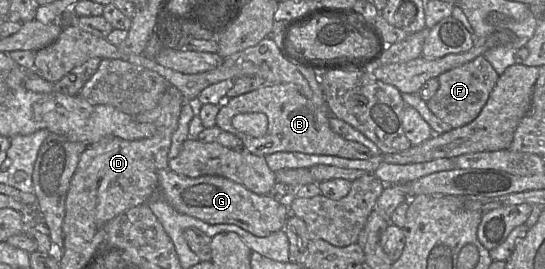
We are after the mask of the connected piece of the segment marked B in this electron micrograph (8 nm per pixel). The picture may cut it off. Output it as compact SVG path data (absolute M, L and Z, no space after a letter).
M289 83L265 84L251 92L227 98L220 106L216 125L239 137L244 148L257 156L276 152L300 152L313 155L337 156L345 159L367 160L374 155L356 141L346 140L329 125L327 109L315 106L299 89Z

